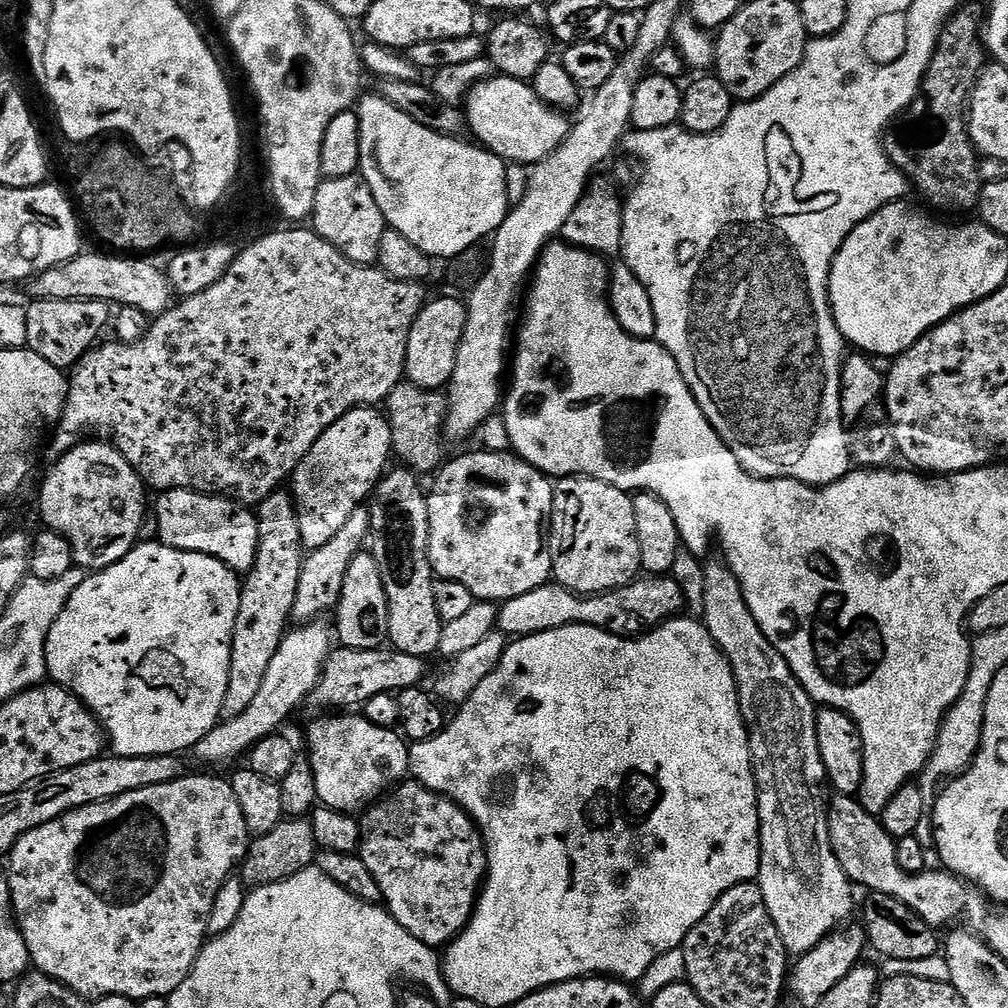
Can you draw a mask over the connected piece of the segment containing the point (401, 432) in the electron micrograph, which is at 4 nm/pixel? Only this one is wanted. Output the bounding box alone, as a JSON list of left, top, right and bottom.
[386,382,448,473]

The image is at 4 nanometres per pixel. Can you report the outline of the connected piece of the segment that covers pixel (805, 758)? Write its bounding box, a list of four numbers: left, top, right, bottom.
[702,558,854,954]

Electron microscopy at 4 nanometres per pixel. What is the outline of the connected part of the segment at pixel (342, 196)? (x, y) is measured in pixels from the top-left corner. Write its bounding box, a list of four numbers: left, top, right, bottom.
[310,175,386,264]

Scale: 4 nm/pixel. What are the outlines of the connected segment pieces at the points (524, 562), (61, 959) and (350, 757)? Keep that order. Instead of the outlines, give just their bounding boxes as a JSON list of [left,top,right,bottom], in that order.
[[427,452,554,602],[6,774,250,1002],[308,714,410,814]]

